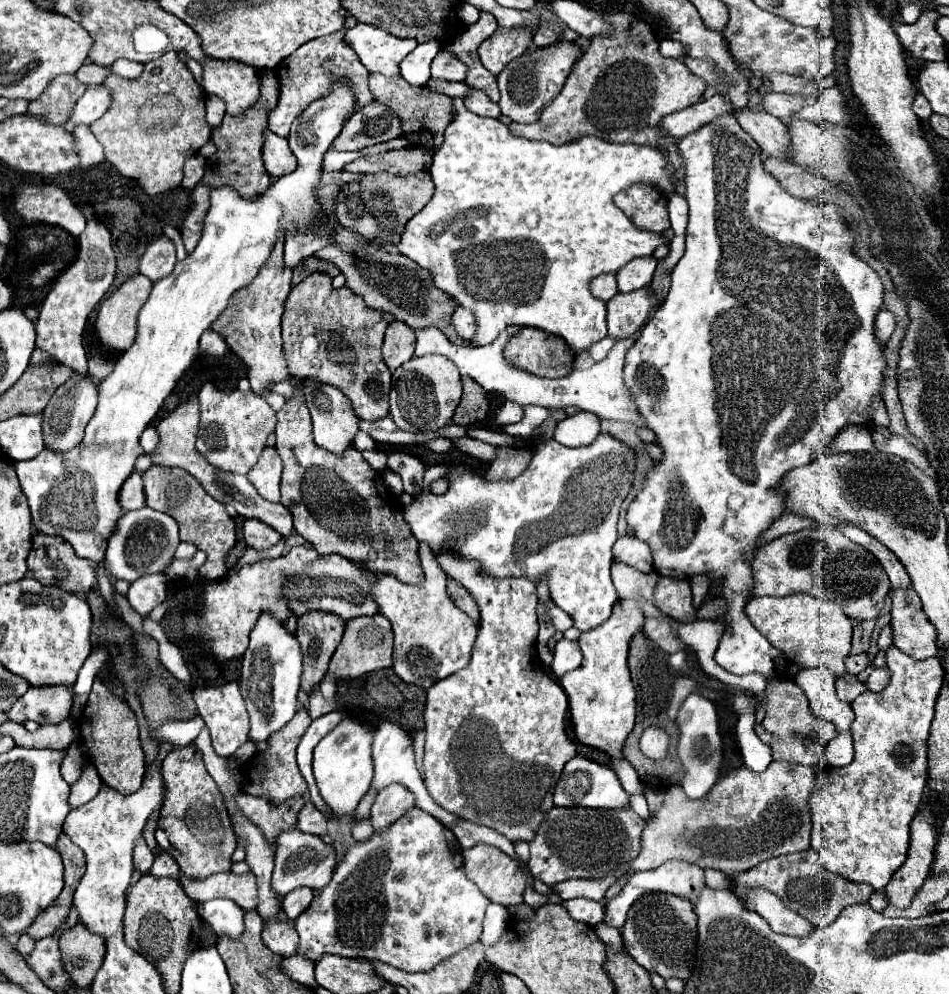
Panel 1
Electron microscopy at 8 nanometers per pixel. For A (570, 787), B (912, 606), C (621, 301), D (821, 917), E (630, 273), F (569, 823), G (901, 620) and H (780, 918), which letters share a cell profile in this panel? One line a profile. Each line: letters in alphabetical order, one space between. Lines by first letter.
A
B G
C
D
E
F
H

